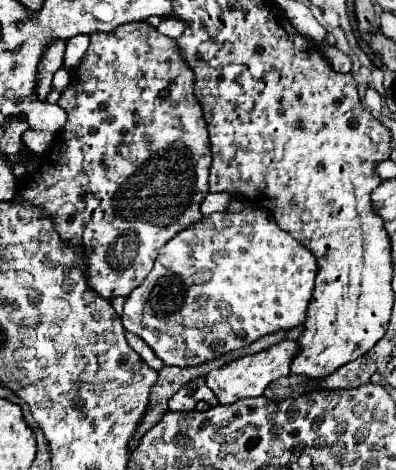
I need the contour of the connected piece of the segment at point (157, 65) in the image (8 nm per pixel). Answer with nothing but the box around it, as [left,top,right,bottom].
[16,21,212,299]

